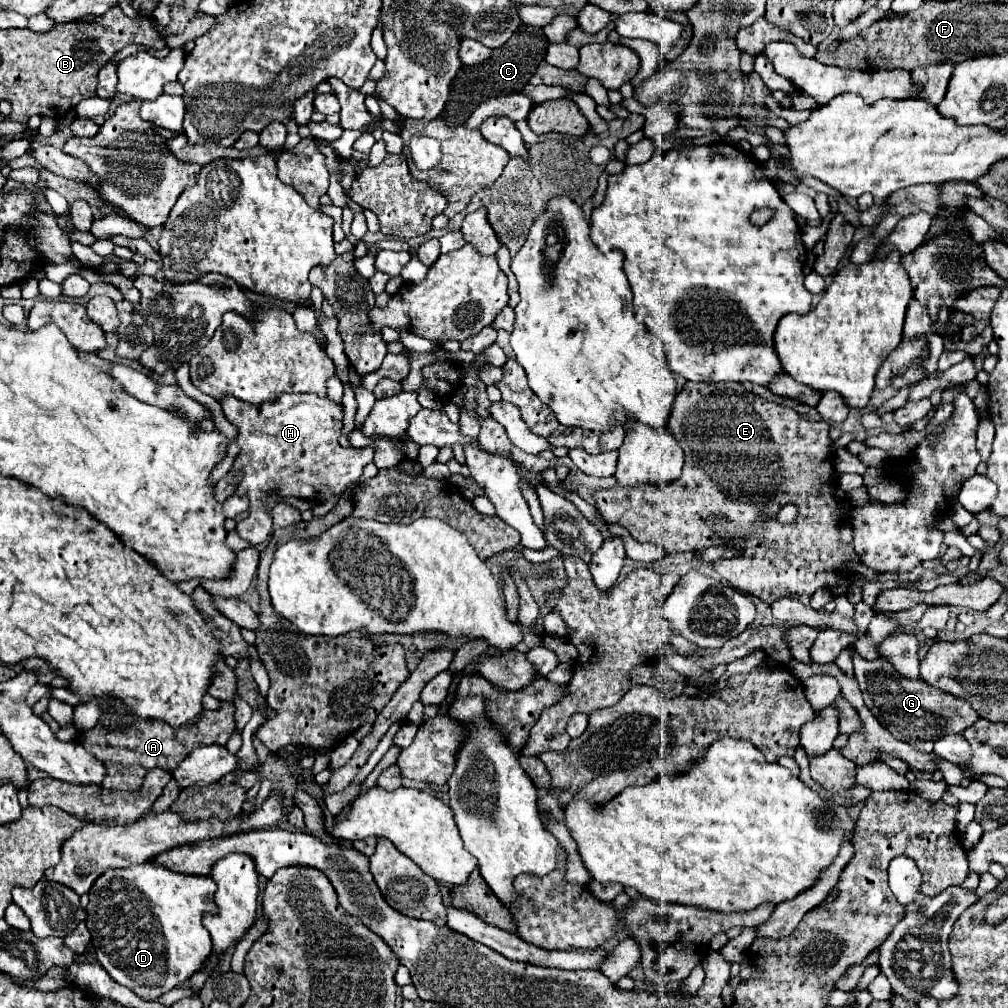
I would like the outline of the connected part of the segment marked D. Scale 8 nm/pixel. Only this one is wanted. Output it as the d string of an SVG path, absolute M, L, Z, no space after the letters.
M150 862L136 864L126 870L104 872L90 888L90 904L86 908L86 926L92 934L92 946L100 966L114 978L114 982L130 988L146 1002L156 1002L162 994L182 986L194 972L198 972L212 954L212 938L202 926L206 914L218 914L214 904L216 884L204 876L178 876L162 866Z

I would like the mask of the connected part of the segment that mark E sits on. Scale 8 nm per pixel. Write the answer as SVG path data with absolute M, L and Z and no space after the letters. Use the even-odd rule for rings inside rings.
M686 382L682 392L676 396L674 402L674 410L672 410L672 418L668 422L668 428L672 432L672 436L678 440L680 448L684 450L684 470L680 480L676 480L674 484L662 486L662 488L650 488L650 486L642 486L642 488L618 488L618 484L610 490L600 490L596 492L596 502L598 502L598 514L604 518L606 524L618 524L622 528L626 528L630 532L630 536L636 542L652 542L656 546L660 546L666 554L678 554L678 552L694 552L694 550L704 550L710 546L730 546L734 550L740 550L738 556L730 558L730 560L716 560L714 568L720 572L720 576L724 576L724 580L734 586L736 590L756 596L762 602L766 602L768 606L772 602L776 602L778 598L794 598L802 604L810 604L812 594L818 588L830 588L836 586L842 578L848 580L850 572L848 572L848 564L860 564L860 558L854 552L854 544L848 542L844 544L840 540L840 520L846 522L848 516L840 510L840 500L836 498L836 490L838 490L838 476L836 476L836 468L834 468L834 452L830 450L830 424L828 422L810 422L804 420L796 410L788 408L788 406L780 406L774 402L768 402L752 392L748 392L744 386L740 384L694 384L694 382ZM784 504L794 504L798 508L796 520L788 526L782 526L780 522L776 522L776 514Z

